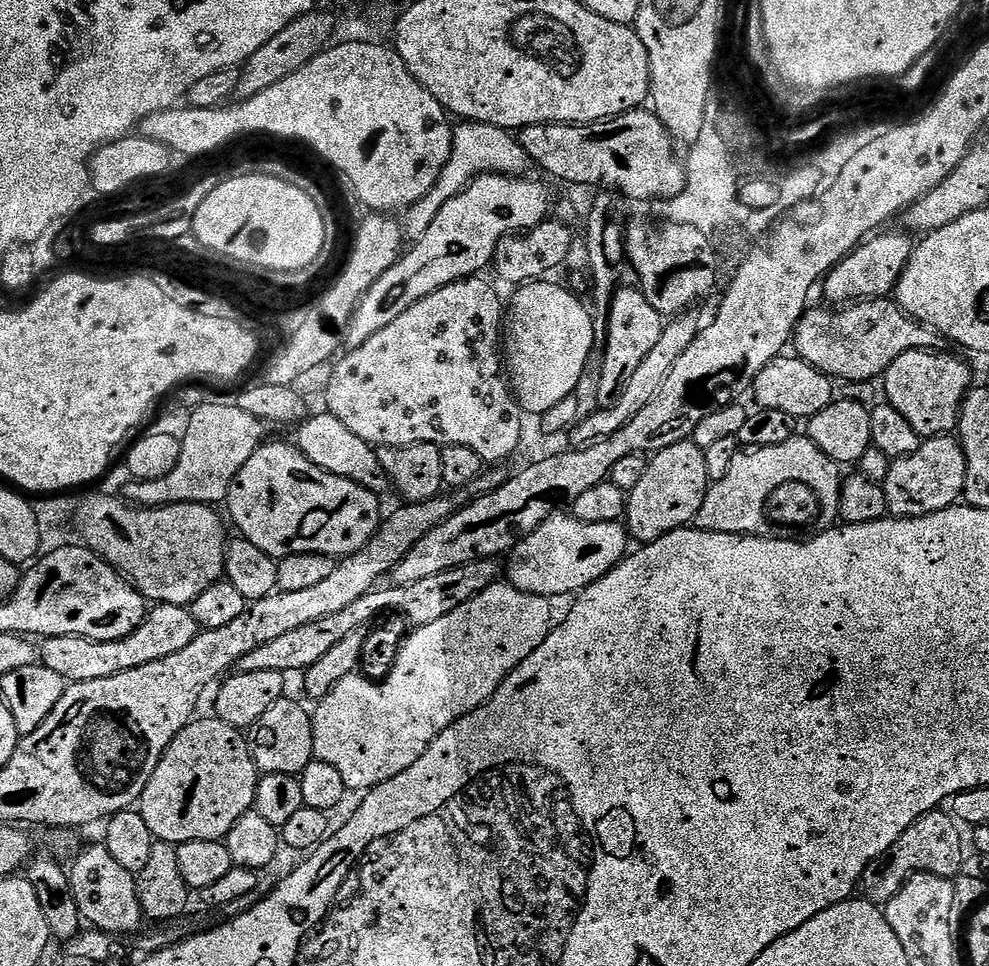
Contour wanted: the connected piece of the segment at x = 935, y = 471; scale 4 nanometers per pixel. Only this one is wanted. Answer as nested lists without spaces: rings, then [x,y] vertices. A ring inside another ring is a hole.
[[[955,435],[934,436],[925,439],[914,454],[901,460],[893,460],[890,474],[886,474],[883,490],[888,512],[893,517],[925,516],[938,510],[946,510],[964,495],[966,482],[966,454]]]

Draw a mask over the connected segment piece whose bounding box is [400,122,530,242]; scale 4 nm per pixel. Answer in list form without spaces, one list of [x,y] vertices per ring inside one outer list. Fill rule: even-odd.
[[[457,123],[452,134],[452,153],[442,174],[438,174],[438,182],[422,199],[403,209],[404,221],[400,228],[405,238],[408,242],[420,240],[422,234],[430,230],[430,222],[434,222],[438,210],[479,176],[524,176],[527,168],[530,168],[530,161],[526,150],[522,150],[519,139],[509,129],[493,124]]]

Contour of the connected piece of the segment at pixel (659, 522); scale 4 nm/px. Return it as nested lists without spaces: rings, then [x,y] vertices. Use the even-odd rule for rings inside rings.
[[[691,439],[663,448],[649,459],[646,474],[626,496],[626,527],[633,541],[650,544],[679,528],[693,523],[706,498],[710,481],[706,474],[704,449],[693,444]]]

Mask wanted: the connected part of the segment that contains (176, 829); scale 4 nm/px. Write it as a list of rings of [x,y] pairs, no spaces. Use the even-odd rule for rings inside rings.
[[[209,718],[209,720],[193,719],[176,735],[174,742],[164,751],[164,757],[158,762],[158,766],[154,770],[154,774],[150,778],[150,782],[146,782],[146,790],[141,794],[138,801],[138,811],[140,817],[146,822],[146,826],[150,826],[153,837],[156,840],[165,840],[168,844],[185,844],[186,842],[194,842],[195,840],[224,840],[228,835],[228,831],[234,826],[234,822],[238,822],[238,818],[242,818],[242,814],[253,811],[256,802],[256,782],[258,773],[256,764],[252,760],[252,755],[248,749],[248,742],[245,733],[241,729],[230,726],[226,722]]]

